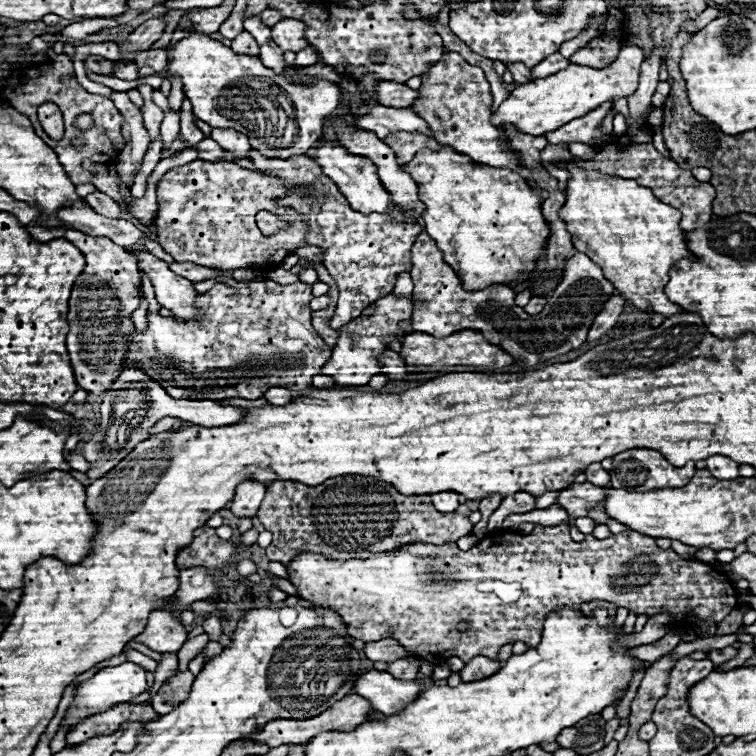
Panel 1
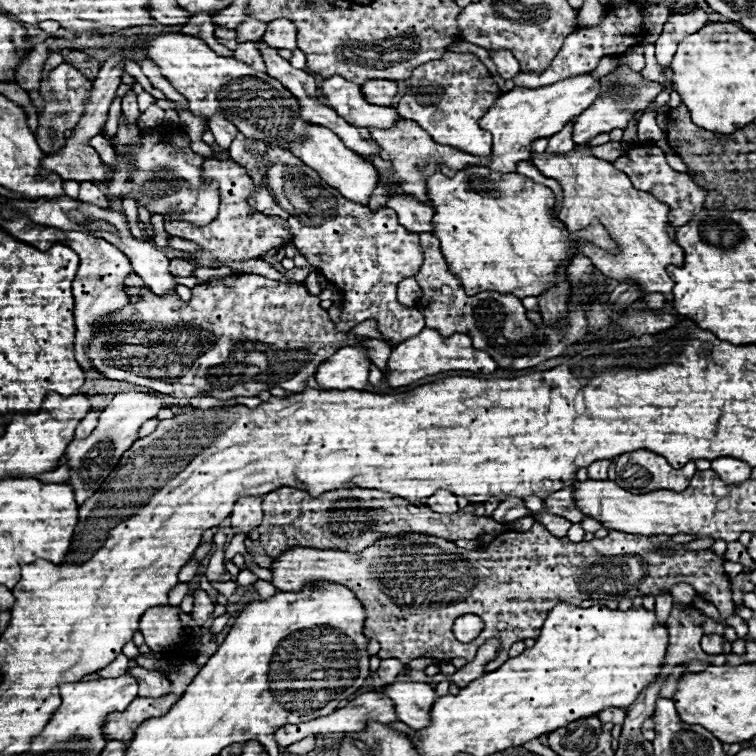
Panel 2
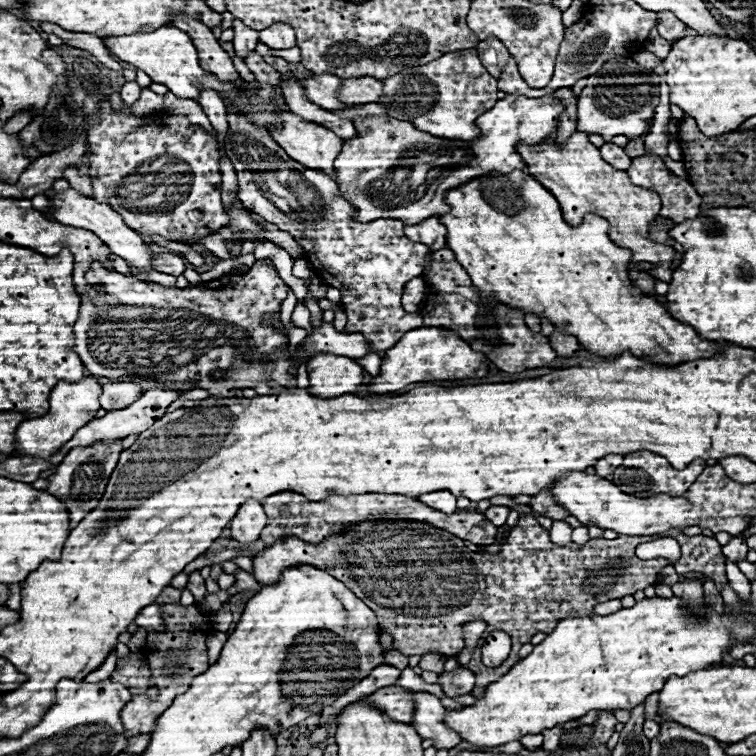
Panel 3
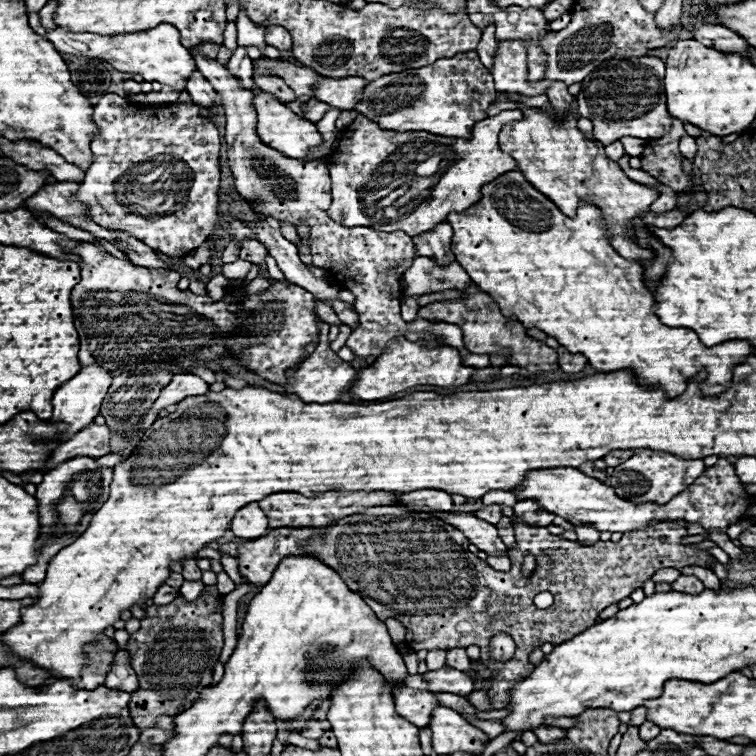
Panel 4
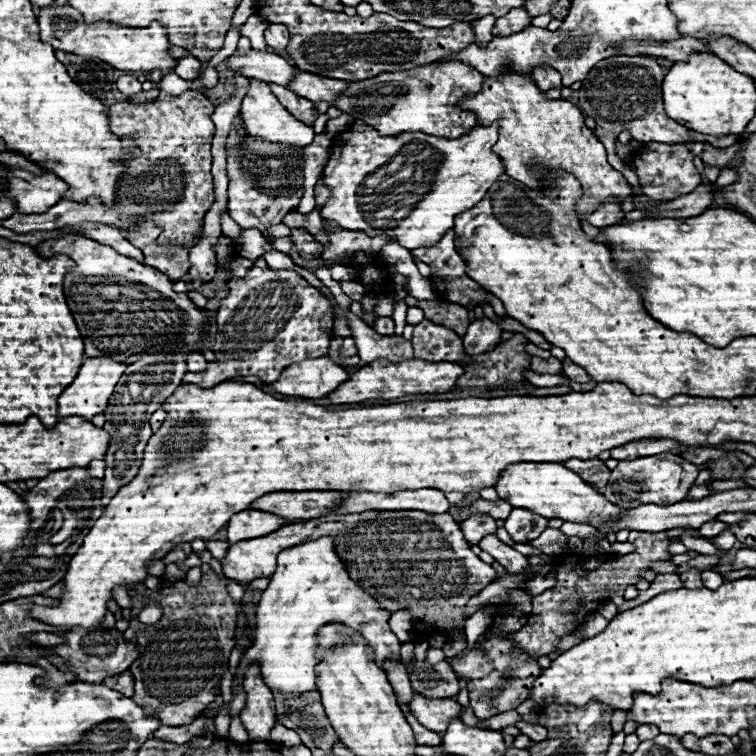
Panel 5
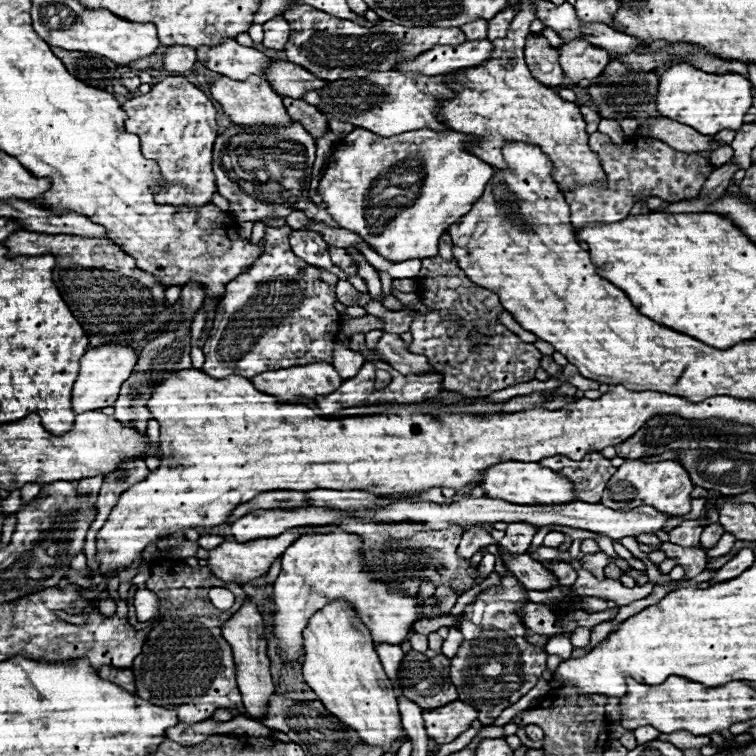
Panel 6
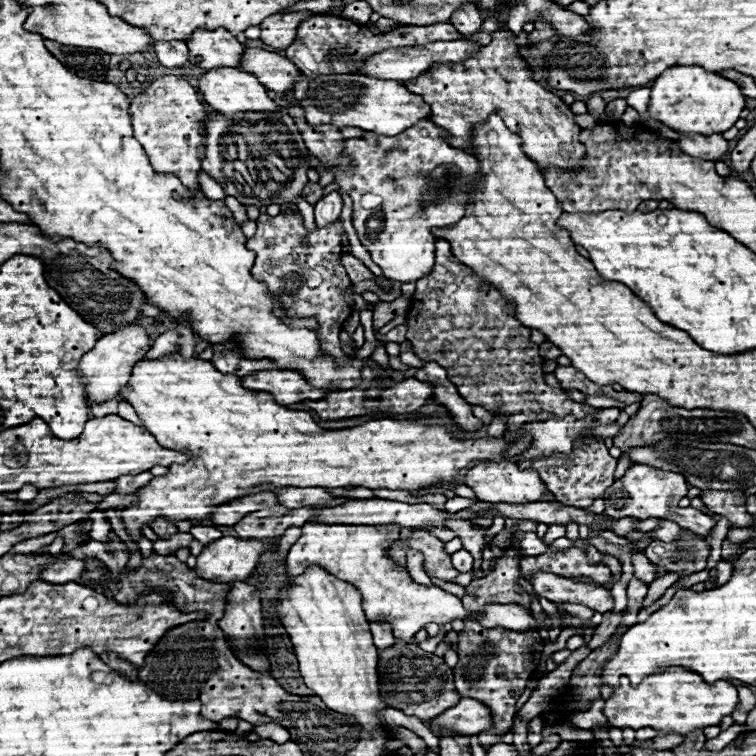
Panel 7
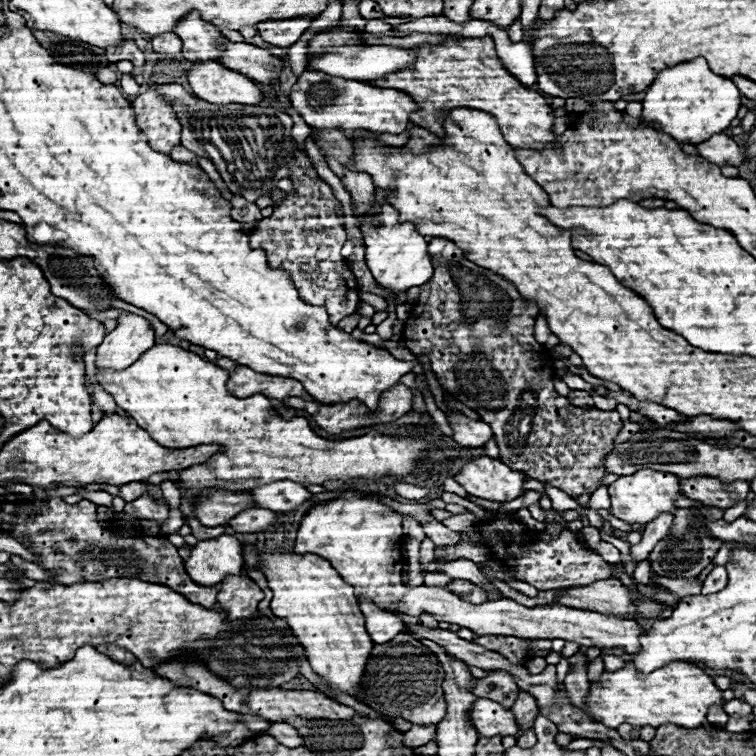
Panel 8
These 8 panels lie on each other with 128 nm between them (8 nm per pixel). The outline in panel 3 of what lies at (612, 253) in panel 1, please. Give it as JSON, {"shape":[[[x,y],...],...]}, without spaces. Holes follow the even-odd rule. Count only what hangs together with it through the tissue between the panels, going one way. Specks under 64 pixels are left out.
{"shape":[[[574,132],[564,144],[554,140],[542,140],[542,144],[516,144],[516,152],[524,158],[526,170],[534,176],[546,190],[550,190],[560,202],[564,220],[572,226],[578,226],[586,212],[594,212],[610,222],[610,238],[616,246],[628,248],[632,252],[632,268],[638,262],[656,264],[656,268],[648,270],[656,280],[670,282],[670,264],[676,252],[670,246],[648,240],[648,224],[660,212],[660,196],[650,188],[634,186],[628,180],[624,170],[616,170],[606,164],[600,156],[600,150],[590,144],[588,134]]]}

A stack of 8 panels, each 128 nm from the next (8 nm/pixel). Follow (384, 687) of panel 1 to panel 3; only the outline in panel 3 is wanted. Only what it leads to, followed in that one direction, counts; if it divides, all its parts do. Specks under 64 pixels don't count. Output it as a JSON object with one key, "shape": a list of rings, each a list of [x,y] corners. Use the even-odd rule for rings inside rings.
{"shape":[[[414,692],[416,698],[416,712],[414,712],[414,722],[412,726],[418,730],[422,738],[434,740],[436,750],[450,750],[458,746],[462,740],[444,724],[444,706],[442,702],[432,696],[432,694],[422,694]]]}

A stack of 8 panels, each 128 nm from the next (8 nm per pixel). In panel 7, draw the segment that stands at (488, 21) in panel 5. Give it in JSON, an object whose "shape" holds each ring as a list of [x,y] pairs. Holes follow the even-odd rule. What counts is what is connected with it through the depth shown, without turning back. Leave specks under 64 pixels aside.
{"shape":[[[464,4],[464,8],[460,8],[460,12],[456,12],[456,16],[452,16],[450,24],[460,34],[474,34],[482,26],[482,18],[480,18],[480,12],[474,4]]]}

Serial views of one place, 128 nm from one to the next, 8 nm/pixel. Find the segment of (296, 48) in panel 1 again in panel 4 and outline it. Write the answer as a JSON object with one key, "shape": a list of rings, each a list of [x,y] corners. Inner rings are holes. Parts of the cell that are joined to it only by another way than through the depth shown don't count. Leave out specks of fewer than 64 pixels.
{"shape":[[[268,26],[266,28],[266,44],[274,46],[278,50],[290,50],[292,38],[290,38],[286,28],[282,28],[282,26]]]}

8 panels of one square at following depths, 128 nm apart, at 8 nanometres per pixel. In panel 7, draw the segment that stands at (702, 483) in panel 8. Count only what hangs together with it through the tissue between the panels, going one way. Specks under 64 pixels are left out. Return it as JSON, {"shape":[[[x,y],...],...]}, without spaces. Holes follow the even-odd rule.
{"shape":[[[700,490],[702,502],[710,512],[726,516],[734,528],[748,528],[754,518],[746,512],[746,490]]]}

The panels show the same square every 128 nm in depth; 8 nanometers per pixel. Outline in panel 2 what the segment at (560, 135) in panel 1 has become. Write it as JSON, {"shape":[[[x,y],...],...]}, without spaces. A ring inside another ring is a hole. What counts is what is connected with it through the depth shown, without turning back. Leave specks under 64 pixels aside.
{"shape":[[[618,64],[610,74],[602,76],[600,84],[604,84],[604,92],[600,92],[600,96],[596,98],[596,104],[588,106],[574,122],[572,138],[576,144],[588,144],[594,136],[612,132],[614,128],[626,130],[626,126],[634,118],[634,114],[638,114],[640,110],[644,112],[656,100],[656,96],[662,92],[662,86],[658,82],[646,80],[640,72],[632,72],[632,68],[628,68],[624,64]]]}

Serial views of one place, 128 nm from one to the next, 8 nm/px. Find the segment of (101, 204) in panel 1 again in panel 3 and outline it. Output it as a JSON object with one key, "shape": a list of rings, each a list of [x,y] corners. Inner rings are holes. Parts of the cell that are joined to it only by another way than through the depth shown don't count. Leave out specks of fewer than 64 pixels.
{"shape":[[[66,168],[64,170],[64,180],[70,184],[70,188],[82,192],[84,196],[92,196],[90,178],[80,168]]]}

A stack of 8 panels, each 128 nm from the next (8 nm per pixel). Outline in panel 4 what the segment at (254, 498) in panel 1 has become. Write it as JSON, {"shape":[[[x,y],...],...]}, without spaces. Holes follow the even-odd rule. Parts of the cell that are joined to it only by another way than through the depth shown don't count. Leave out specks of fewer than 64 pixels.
{"shape":[[[256,502],[240,508],[240,512],[236,512],[230,530],[244,540],[254,540],[260,538],[268,532],[268,518],[264,516],[264,512],[260,510],[260,506]]]}

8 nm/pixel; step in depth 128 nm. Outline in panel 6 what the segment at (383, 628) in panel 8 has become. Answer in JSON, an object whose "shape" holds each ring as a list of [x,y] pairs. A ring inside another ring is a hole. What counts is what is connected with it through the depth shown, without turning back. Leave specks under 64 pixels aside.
{"shape":[[[378,644],[378,646],[376,646],[376,652],[378,652],[380,660],[382,660],[382,666],[384,666],[384,670],[386,670],[388,678],[394,682],[396,692],[398,692],[398,694],[402,694],[400,686],[396,684],[396,672],[398,672],[400,660],[404,658],[402,648],[400,648],[400,646],[392,646],[392,644]]]}

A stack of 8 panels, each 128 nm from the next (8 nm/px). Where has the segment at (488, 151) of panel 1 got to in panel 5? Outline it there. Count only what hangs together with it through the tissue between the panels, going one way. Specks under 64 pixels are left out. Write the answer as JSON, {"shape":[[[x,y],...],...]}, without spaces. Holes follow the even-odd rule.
{"shape":[[[446,62],[446,64],[428,64],[424,68],[412,68],[412,72],[388,72],[374,76],[372,80],[358,80],[356,84],[348,84],[348,88],[340,94],[340,100],[336,100],[336,106],[340,112],[354,116],[354,120],[362,120],[364,124],[378,130],[382,136],[396,136],[402,132],[424,132],[430,136],[440,138],[458,138],[468,134],[476,126],[476,118],[472,112],[462,112],[458,108],[458,102],[464,96],[472,96],[480,92],[484,82],[484,76],[476,72],[472,66],[462,62]]]}

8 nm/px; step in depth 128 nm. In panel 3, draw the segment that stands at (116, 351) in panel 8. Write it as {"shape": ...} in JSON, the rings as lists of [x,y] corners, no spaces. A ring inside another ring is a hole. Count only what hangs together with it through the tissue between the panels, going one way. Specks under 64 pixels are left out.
{"shape":[[[82,376],[80,382],[76,384],[56,384],[56,388],[52,390],[50,394],[50,412],[42,418],[34,418],[34,420],[24,420],[20,426],[18,426],[18,432],[16,432],[16,456],[36,456],[36,458],[50,458],[54,452],[58,452],[82,426],[86,426],[90,420],[96,418],[96,410],[100,408],[98,404],[98,398],[100,398],[100,390],[102,386],[98,384],[98,380],[94,376]]]}

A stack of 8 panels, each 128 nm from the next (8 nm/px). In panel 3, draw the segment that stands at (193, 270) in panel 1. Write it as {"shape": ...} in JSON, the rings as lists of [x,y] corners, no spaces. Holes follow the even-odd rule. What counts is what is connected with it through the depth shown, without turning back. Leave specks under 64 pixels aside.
{"shape":[[[152,254],[152,268],[164,274],[172,274],[172,276],[180,276],[186,270],[184,260],[178,254]]]}

